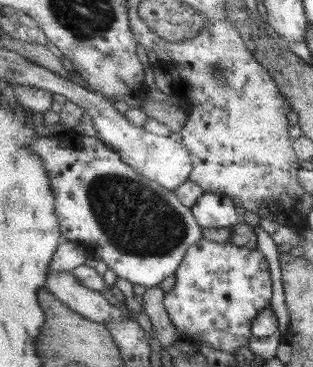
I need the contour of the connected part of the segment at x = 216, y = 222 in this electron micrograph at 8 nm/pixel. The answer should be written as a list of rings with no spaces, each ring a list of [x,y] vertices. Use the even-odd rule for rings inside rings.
[[[205,192],[193,206],[195,217],[204,229],[233,227],[242,220],[234,202],[231,196]]]

